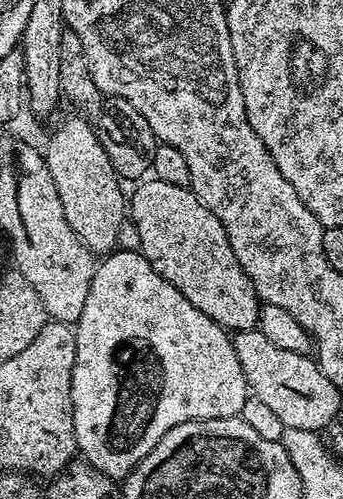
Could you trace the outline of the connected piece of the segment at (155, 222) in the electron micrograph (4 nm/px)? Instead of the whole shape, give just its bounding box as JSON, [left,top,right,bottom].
[128,177,260,332]

